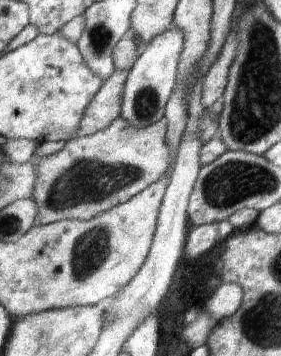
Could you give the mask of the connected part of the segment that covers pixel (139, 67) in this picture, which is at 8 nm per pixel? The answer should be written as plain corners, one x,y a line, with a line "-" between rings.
172,26
153,38
129,69
121,102
120,116
136,128
144,128
165,118
166,106
178,82
179,62
187,36
178,26

